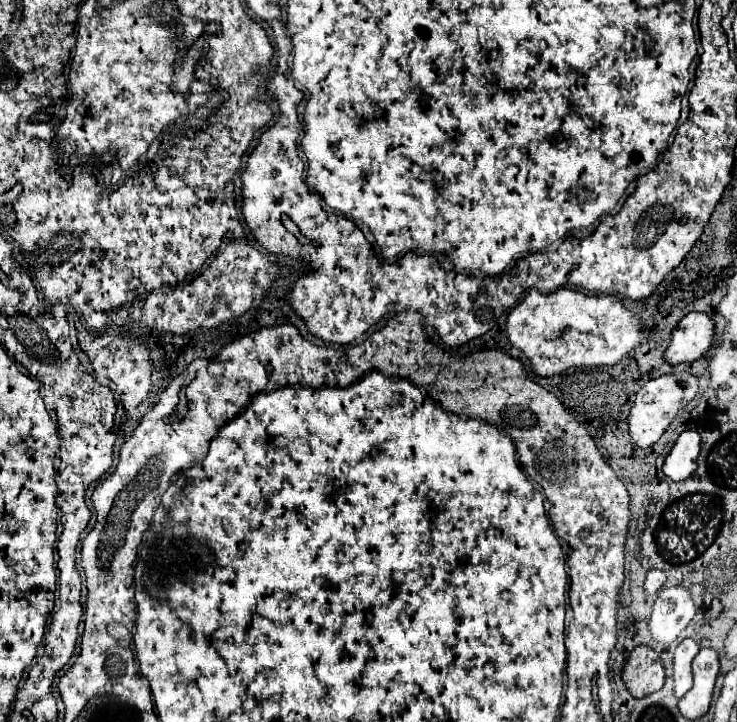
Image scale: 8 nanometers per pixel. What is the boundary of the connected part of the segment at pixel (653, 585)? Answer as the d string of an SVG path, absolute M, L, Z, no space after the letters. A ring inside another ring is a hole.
M650 570L650 572L646 574L644 592L646 592L646 594L656 594L656 592L662 588L664 582L666 582L666 574L664 574L662 570Z

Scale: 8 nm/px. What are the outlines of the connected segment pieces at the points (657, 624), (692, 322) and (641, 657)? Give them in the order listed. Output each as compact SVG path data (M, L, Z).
M664 588L656 596L648 630L658 644L670 646L688 626L694 614L696 606L686 588Z
M688 312L672 330L670 344L664 350L664 360L670 366L694 362L708 352L714 338L714 320L702 312Z
M638 646L626 658L622 668L622 680L634 698L644 698L664 684L664 666L658 654L648 646Z

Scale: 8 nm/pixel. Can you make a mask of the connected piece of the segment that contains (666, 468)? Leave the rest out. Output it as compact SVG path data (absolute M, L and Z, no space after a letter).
M686 430L678 436L678 440L674 442L670 454L664 460L662 472L666 474L666 478L670 478L672 482L680 482L686 480L686 476L690 476L696 468L696 458L700 452L700 436L694 430Z

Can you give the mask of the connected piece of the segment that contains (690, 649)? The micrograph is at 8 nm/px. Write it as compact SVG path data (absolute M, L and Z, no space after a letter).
M682 640L674 652L674 696L680 700L692 688L692 660L700 646L694 640Z

